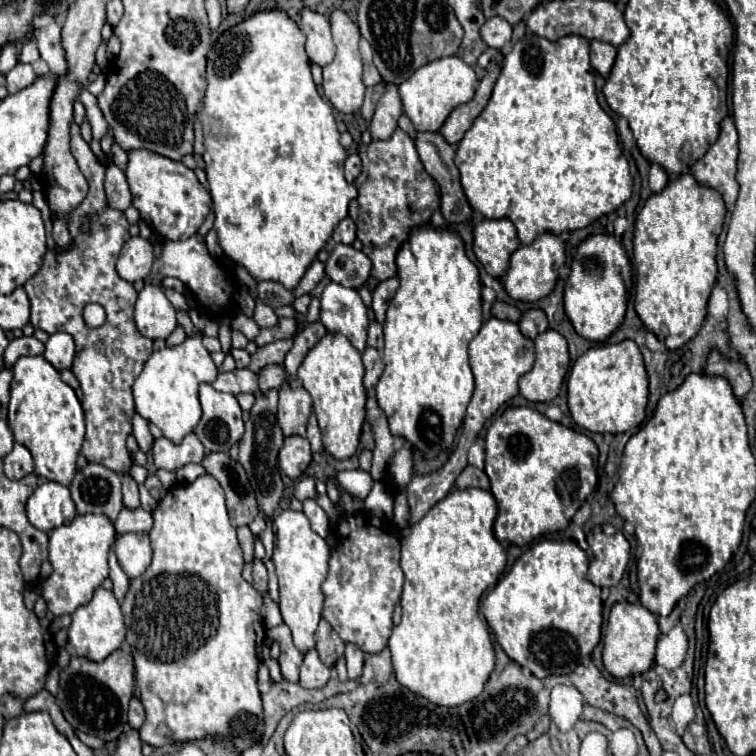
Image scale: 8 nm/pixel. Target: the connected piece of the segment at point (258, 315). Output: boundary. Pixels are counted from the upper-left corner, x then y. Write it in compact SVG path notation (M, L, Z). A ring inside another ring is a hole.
M256 299L254 321L258 323L258 327L274 327L274 325L276 325L276 321L278 321L278 317L274 315L274 311L272 311L268 305L264 305L262 301L258 301L258 299Z

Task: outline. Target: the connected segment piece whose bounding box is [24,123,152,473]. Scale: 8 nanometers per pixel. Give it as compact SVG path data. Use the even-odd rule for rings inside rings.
M74 123L70 127L70 149L74 159L78 161L78 167L82 171L82 175L86 177L90 191L86 195L86 201L82 201L80 207L76 207L70 213L70 235L74 239L72 247L66 253L58 253L56 249L48 249L46 257L44 257L44 265L42 269L24 285L30 305L32 305L32 317L30 323L34 327L44 329L46 333L56 333L56 331L66 331L74 337L76 341L76 357L74 357L74 365L72 365L72 373L76 375L76 379L80 381L80 389L84 393L82 397L82 409L84 409L84 417L86 417L86 437L84 437L84 445L82 445L82 455L88 463L100 463L108 469L112 469L114 473L126 473L128 467L132 465L130 453L126 449L126 437L132 433L132 413L134 413L134 399L132 399L132 383L136 381L136 377L142 373L146 359L152 353L152 341L142 337L134 325L134 303L136 303L136 289L132 283L124 281L118 273L116 273L116 259L118 253L122 249L122 245L130 239L128 233L128 221L124 217L122 211L110 209L110 205L106 205L106 195L104 195L104 171L106 167L96 159L96 155L92 153L90 145L82 139L80 135L80 127ZM84 225L90 225L90 231L82 231ZM86 303L100 303L106 309L106 323L98 329L90 329L84 325L82 319L82 309Z

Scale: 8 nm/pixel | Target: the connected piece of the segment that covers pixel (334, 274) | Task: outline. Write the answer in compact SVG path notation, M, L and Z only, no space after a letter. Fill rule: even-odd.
M336 245L326 261L326 275L344 287L360 289L370 275L370 259L352 245Z

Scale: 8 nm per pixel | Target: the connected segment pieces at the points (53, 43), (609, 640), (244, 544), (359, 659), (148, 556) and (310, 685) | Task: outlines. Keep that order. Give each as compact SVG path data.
M42 13L40 17L34 17L32 29L34 29L34 37L40 39L40 55L48 63L50 71L56 75L64 75L66 57L60 45L60 25L56 23L56 19L48 13Z
M628 601L616 603L610 611L608 627L604 635L602 661L606 671L616 679L646 673L654 663L654 649L656 649L658 635L660 635L658 619L646 607L642 607L640 603L628 603Z
M238 527L238 543L244 553L244 561L250 563L254 559L254 535L248 527Z
M352 643L346 645L346 667L348 667L348 679L358 679L364 667L364 653Z
M124 533L116 539L116 557L124 573L134 579L140 577L150 561L152 561L152 549L146 533Z
M312 649L304 655L304 663L300 667L300 685L306 689L320 689L332 677L332 671L318 659L318 653Z

